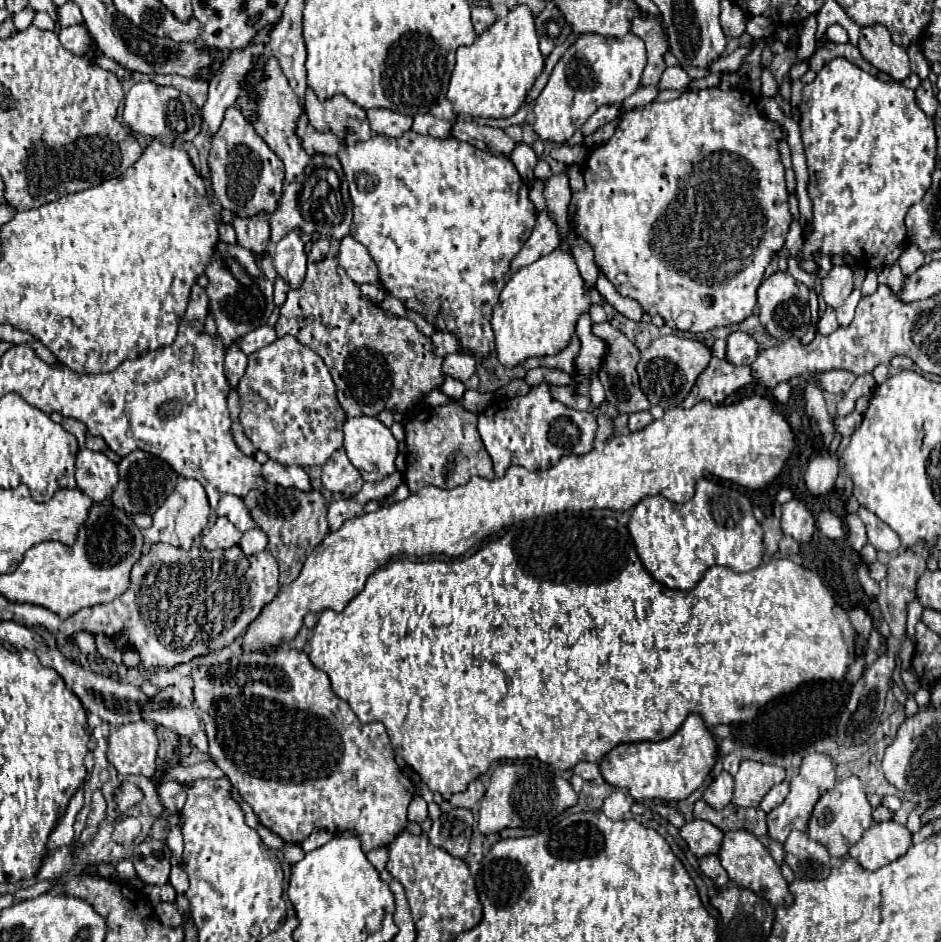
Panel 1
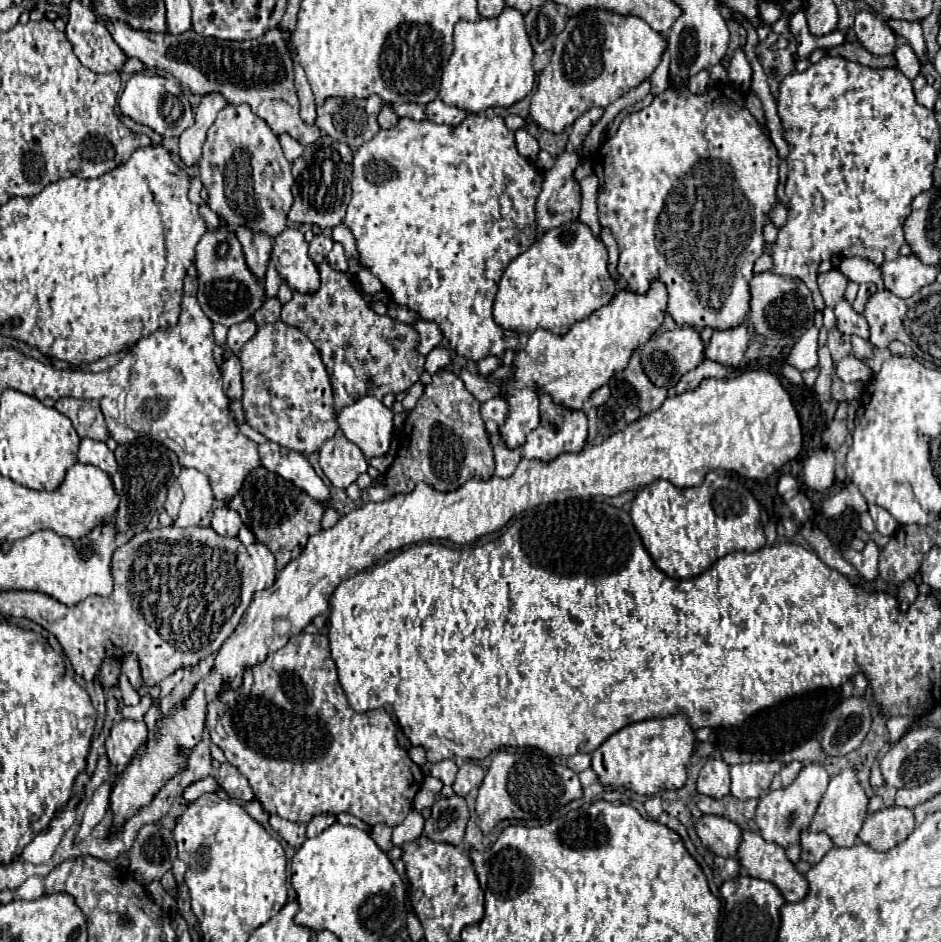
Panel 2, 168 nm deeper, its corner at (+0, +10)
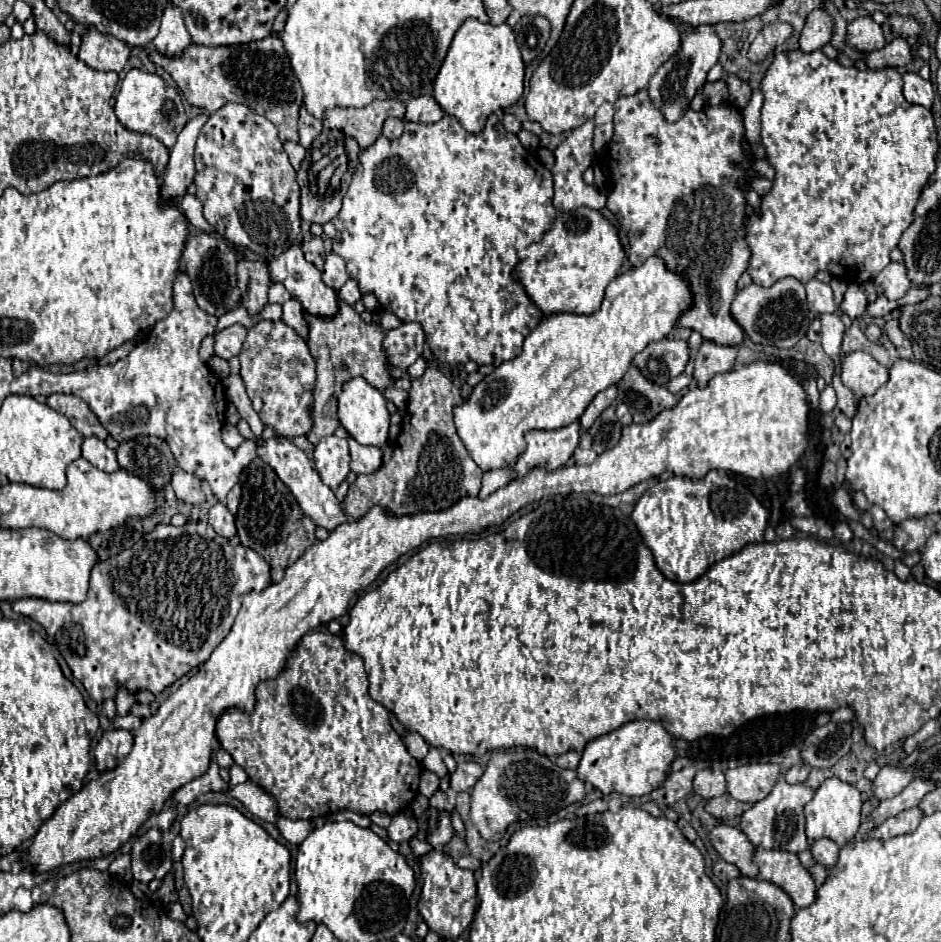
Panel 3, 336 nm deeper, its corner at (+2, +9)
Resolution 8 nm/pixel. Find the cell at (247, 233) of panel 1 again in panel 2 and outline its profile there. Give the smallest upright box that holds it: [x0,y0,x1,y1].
[236,229,272,283]

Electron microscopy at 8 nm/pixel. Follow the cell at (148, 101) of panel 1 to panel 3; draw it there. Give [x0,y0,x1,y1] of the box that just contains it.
[114,70,188,148]

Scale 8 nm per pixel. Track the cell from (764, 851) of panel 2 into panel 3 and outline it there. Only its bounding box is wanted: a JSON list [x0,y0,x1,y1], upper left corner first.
[754,848,816,910]

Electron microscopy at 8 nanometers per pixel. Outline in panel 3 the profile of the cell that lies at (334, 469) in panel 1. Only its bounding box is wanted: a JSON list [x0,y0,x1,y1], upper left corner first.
[314,434,350,490]

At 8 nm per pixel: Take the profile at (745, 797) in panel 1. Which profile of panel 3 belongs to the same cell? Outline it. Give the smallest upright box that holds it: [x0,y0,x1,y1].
[726,762,780,802]

